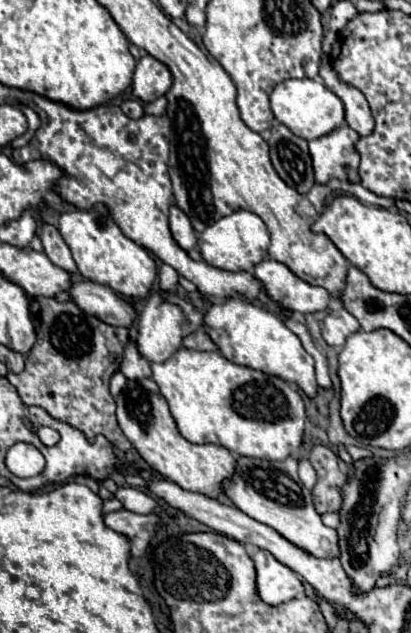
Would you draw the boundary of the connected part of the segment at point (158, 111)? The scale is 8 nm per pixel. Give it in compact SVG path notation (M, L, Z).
M160 97L160 99L144 105L146 115L162 115L164 111L166 111L166 97Z

